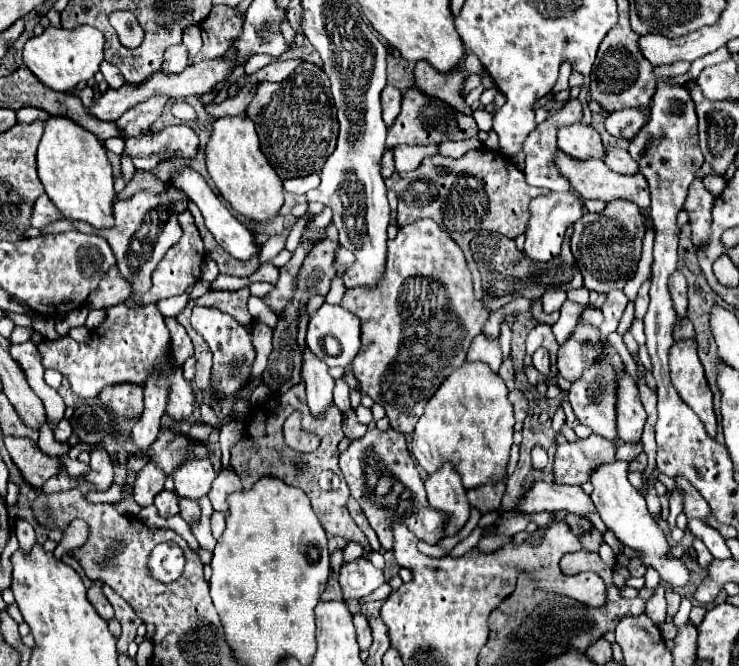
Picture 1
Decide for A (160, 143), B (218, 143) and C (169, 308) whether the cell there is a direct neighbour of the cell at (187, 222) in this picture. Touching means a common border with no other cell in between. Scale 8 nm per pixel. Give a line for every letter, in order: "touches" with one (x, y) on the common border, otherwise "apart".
A: apart
B: apart
C: touches (170, 297)

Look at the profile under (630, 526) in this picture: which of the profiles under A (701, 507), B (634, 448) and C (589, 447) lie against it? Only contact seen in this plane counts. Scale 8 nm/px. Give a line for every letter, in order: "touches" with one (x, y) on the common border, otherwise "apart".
A: apart
B: touches (623, 460)
C: touches (598, 465)

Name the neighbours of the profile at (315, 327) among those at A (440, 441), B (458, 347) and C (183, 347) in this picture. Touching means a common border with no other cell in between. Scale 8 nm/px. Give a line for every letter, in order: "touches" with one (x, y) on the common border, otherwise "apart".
A: apart
B: touches (359, 327)
C: apart

